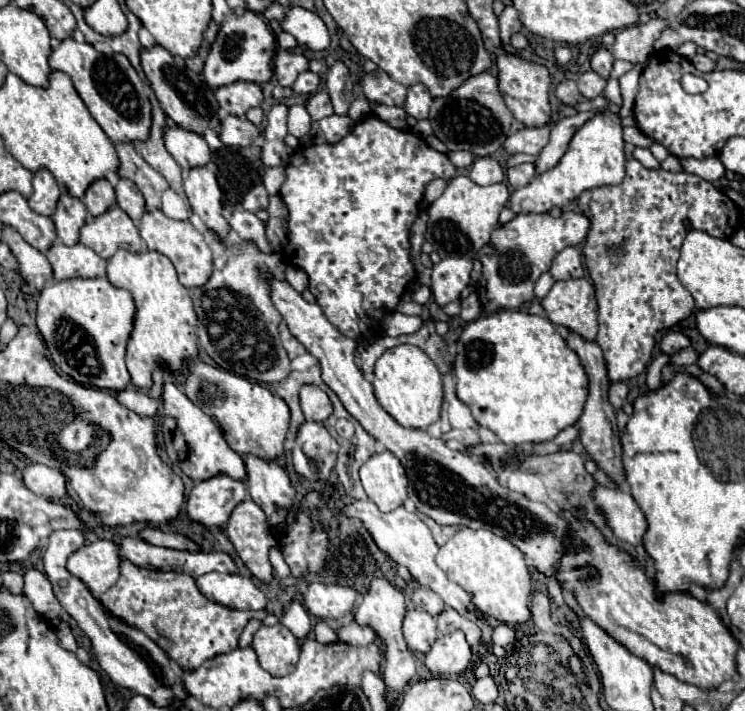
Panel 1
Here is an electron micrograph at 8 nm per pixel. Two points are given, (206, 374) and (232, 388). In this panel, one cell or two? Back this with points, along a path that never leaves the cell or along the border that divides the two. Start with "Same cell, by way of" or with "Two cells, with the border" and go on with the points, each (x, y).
Same cell, by way of (219, 378)

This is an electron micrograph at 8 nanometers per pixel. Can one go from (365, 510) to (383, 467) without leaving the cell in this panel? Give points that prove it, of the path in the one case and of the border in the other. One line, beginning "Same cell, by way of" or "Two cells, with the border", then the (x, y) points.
Two cells, with the border (368, 500), (373, 501), (382, 512), (391, 512), (401, 507), (408, 498)

